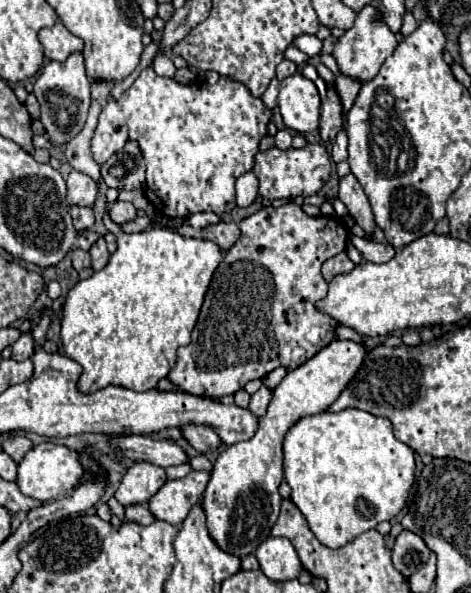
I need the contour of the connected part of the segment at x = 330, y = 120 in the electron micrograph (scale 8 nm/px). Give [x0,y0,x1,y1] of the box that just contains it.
[320,84,344,142]

